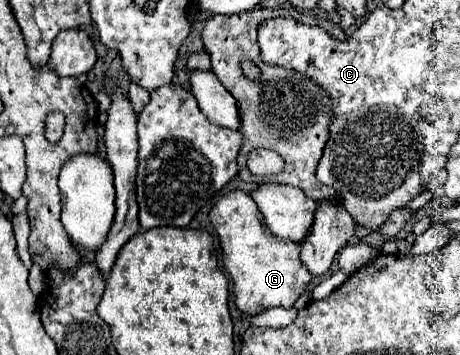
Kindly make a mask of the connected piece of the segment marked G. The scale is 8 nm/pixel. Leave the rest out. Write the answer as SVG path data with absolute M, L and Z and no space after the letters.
M244 191L226 193L210 211L210 223L220 235L224 269L234 283L236 307L250 317L272 307L292 307L312 281L312 273L306 271L300 261L300 245L296 241L278 239L260 215L252 197Z

